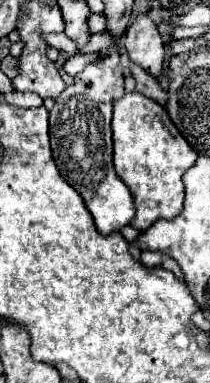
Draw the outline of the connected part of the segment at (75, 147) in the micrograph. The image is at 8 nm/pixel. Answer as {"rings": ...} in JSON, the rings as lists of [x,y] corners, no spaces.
{"rings":[[[112,43],[108,57],[104,57],[98,65],[88,65],[74,79],[76,83],[60,93],[54,109],[50,111],[52,155],[62,177],[82,195],[98,231],[102,235],[110,235],[112,231],[130,225],[136,213],[134,197],[112,165],[112,101],[124,93],[118,45]]]}

